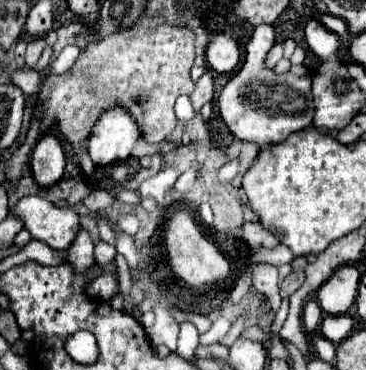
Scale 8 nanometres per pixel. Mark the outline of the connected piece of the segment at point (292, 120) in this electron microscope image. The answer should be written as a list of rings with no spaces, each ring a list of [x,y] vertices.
[[[258,25],[250,41],[246,43],[246,63],[244,67],[224,85],[218,95],[220,119],[226,123],[228,131],[246,143],[266,145],[282,143],[290,133],[306,129],[312,125],[314,105],[310,95],[310,85],[304,83],[304,75],[282,73],[276,75],[274,69],[266,67],[266,55],[274,45],[272,25]]]

